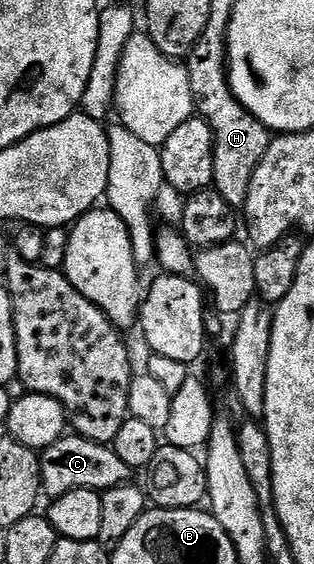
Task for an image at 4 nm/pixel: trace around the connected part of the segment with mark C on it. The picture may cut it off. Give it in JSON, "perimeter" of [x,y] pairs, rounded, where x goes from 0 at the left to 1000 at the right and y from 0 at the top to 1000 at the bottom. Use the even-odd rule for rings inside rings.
{"perimeter":[[[207,771],[185,785],[146,793],[127,803],[127,865],[137,879],[175,885],[210,878],[226,867],[303,867],[328,871],[379,860],[411,858],[424,851],[427,835],[376,814],[354,787],[315,789],[271,775]]]}

